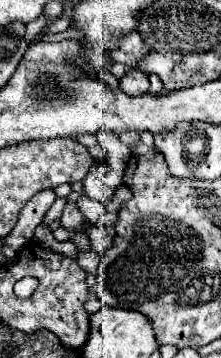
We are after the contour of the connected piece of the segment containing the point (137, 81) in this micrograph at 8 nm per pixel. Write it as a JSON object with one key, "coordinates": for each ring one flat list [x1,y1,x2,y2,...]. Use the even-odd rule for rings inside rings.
{"coordinates":[[127,70,127,74,121,78,119,88,129,96,139,96,149,92,149,78,141,70]]}

